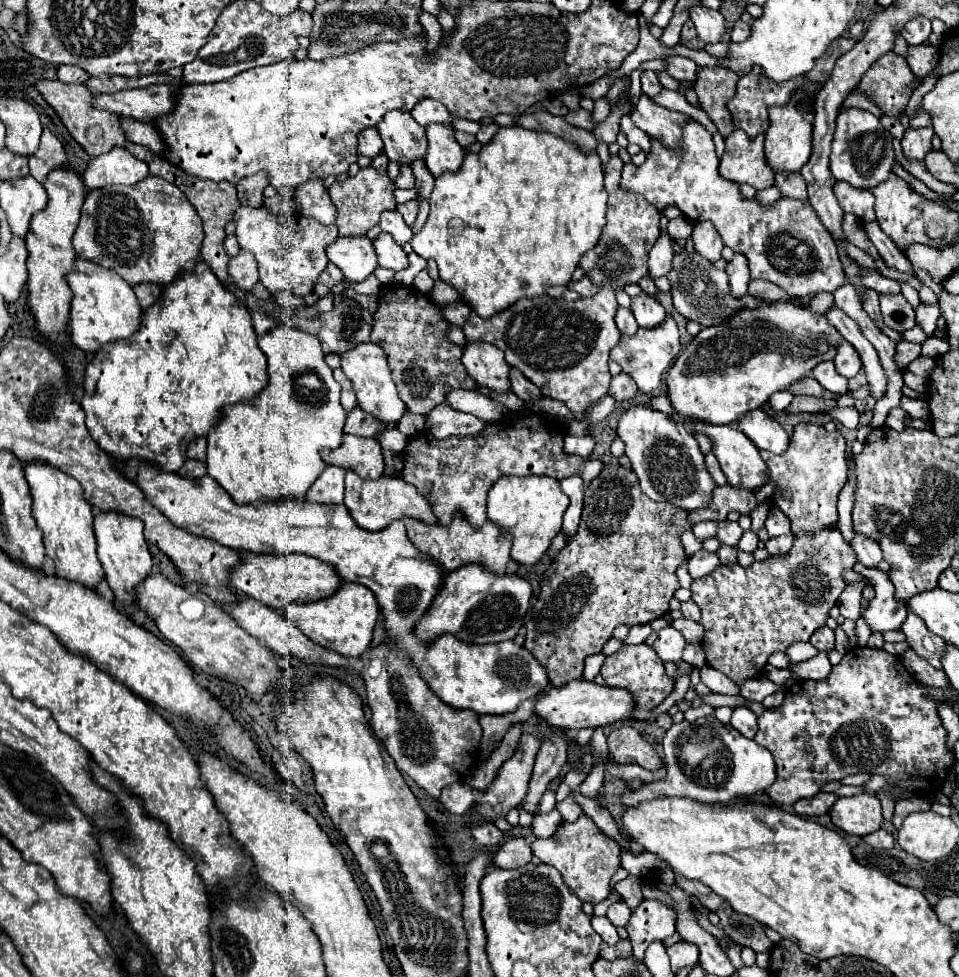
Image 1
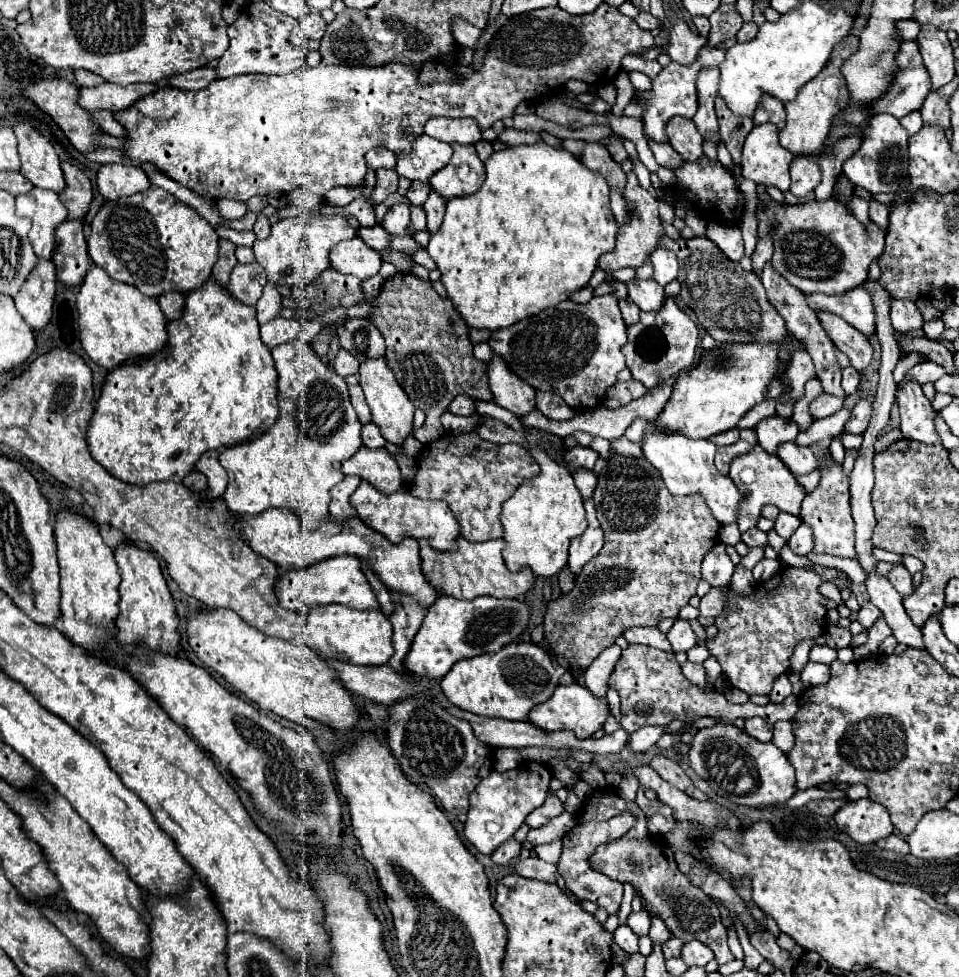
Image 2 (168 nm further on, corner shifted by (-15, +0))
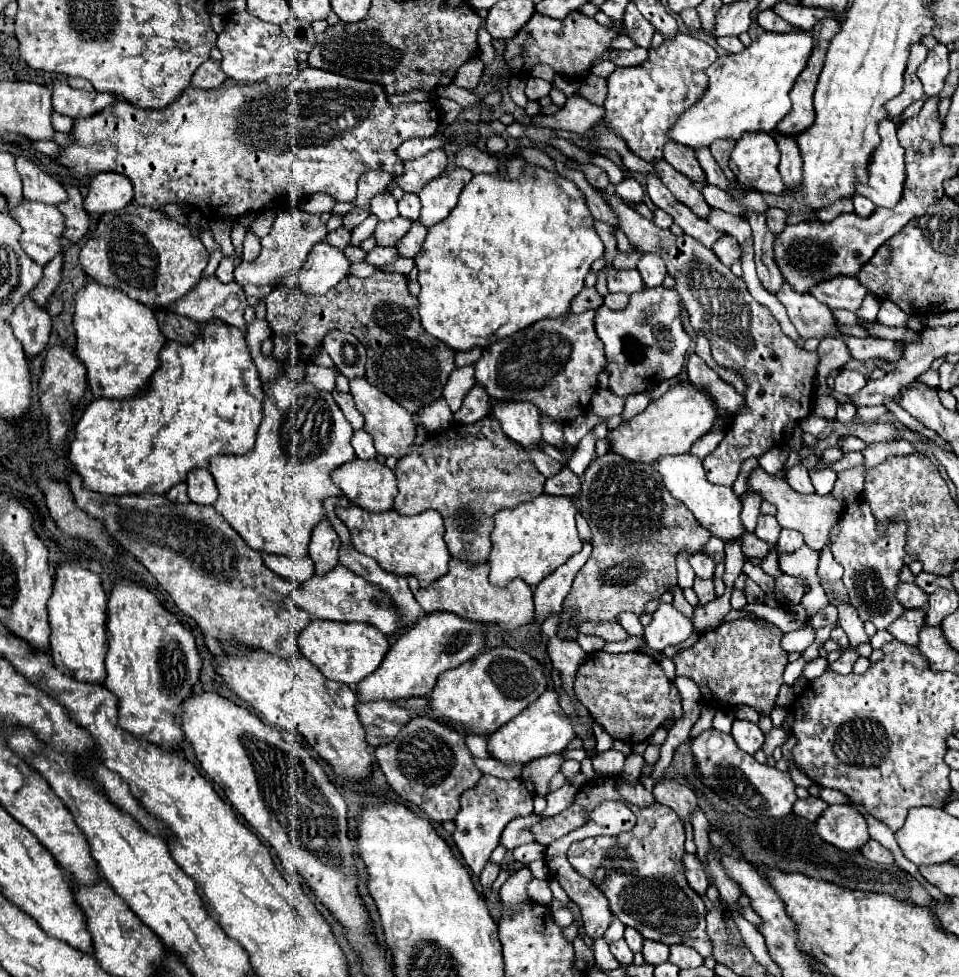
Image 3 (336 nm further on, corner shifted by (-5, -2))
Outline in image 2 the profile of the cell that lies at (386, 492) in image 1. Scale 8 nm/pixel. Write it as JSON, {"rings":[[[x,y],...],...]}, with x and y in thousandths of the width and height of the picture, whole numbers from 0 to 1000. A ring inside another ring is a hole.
{"rings":[[[376,493],[376,497],[368,504],[364,514],[372,522],[374,532],[379,532],[387,542],[406,551],[406,555],[410,555],[410,557],[416,557],[420,551],[433,551],[433,553],[443,551],[449,557],[449,561],[454,561],[458,565],[477,563],[477,551],[481,549],[479,534],[474,532],[472,524],[468,522],[468,518],[464,514],[437,512],[437,510],[424,506],[424,502],[416,502],[408,508],[401,508],[397,504],[393,506],[393,502],[389,502],[385,497],[385,493]]]}

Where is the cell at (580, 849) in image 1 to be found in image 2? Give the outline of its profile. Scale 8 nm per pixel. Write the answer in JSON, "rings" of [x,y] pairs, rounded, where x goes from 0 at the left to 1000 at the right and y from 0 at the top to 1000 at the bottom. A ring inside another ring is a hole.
{"rings":[[[648,831],[648,833],[643,833],[643,835],[639,835],[637,839],[631,839],[631,841],[604,843],[587,856],[587,874],[585,874],[585,880],[581,884],[581,890],[587,897],[591,909],[602,917],[602,921],[616,921],[625,929],[633,931],[633,936],[641,936],[645,931],[648,917],[650,917],[650,905],[633,899],[627,893],[616,890],[614,876],[618,874],[616,870],[620,870],[625,864],[633,864],[633,862],[643,860],[645,856],[654,854],[654,850],[658,850],[658,845],[662,845],[662,835],[658,831]]]}

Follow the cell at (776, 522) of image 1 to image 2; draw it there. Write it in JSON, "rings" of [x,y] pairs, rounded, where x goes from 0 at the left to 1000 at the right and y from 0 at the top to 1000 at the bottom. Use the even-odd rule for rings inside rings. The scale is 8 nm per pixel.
{"rings":[[[812,524],[812,528],[810,528],[810,532],[808,532],[808,538],[806,538],[806,542],[814,549],[814,551],[819,551],[819,553],[823,553],[823,549],[829,545],[829,540],[835,536],[835,532],[831,530],[831,528],[827,528],[827,526],[821,526],[821,524]]]}

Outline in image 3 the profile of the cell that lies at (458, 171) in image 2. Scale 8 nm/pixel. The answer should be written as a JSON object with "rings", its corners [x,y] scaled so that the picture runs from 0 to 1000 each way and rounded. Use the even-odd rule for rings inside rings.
{"rings":[[[474,172],[470,176],[462,176],[462,180],[456,180],[447,184],[439,197],[439,221],[437,227],[441,227],[445,233],[460,227],[468,217],[474,213],[479,199],[487,190],[487,186],[493,182],[493,178],[487,172]]]}

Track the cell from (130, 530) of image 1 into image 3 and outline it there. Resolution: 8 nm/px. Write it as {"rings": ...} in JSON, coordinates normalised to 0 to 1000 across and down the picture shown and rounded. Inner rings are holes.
{"rings":[[[126,592],[118,598],[112,622],[114,665],[109,702],[124,714],[124,741],[137,751],[174,768],[189,764],[189,719],[199,710],[210,688],[201,651],[147,598]]]}

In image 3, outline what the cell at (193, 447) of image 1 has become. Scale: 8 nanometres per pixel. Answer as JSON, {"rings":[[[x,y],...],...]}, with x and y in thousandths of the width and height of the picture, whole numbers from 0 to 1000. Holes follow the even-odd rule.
{"rings":[[[201,479],[195,485],[195,504],[199,514],[205,516],[222,516],[226,512],[226,495],[222,487],[216,483],[216,479]]]}

